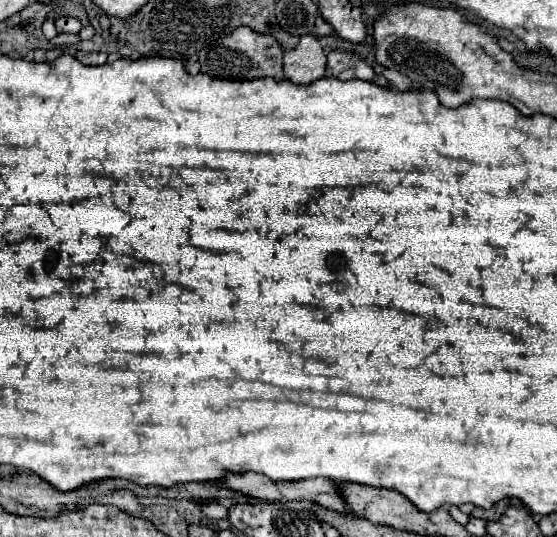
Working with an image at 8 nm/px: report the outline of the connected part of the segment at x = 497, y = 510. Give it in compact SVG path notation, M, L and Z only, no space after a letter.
M509 499L499 501L499 505L493 505L491 509L473 509L471 515L479 517L479 519L485 519L485 521L497 521L503 515L503 511L507 509L507 505L509 505Z

